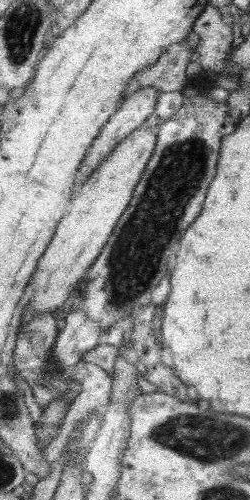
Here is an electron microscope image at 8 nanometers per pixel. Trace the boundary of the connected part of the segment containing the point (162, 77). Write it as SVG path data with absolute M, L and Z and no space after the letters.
M186 39L175 45L169 45L167 50L155 65L142 70L132 78L131 88L124 94L125 98L145 86L152 86L161 92L178 90L181 92L187 84L185 66L193 52L194 39Z

